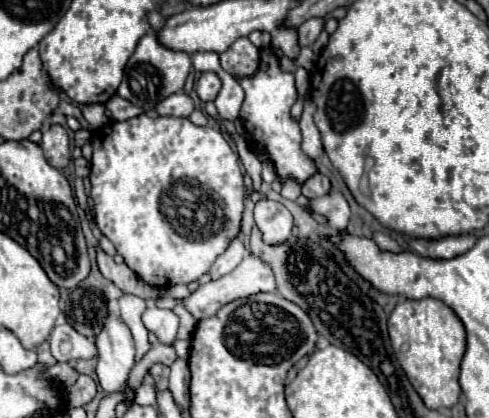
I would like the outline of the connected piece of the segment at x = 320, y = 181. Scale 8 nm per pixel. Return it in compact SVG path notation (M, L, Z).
M316 172L314 176L310 176L304 184L302 184L302 194L306 198L320 198L320 196L326 196L330 192L330 180L328 176Z

